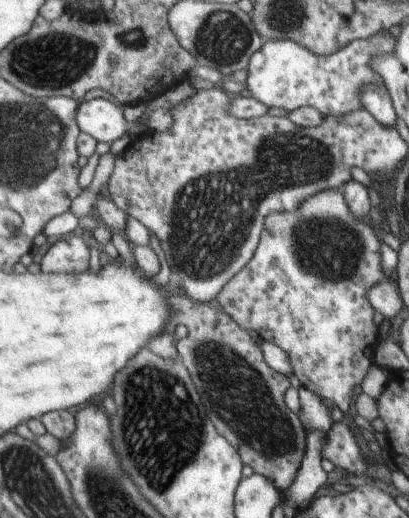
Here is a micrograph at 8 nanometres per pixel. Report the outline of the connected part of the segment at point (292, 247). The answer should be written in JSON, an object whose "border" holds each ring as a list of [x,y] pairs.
{"border":[[[344,188],[322,191],[305,202],[297,211],[274,212],[274,216],[266,220],[262,244],[253,259],[222,288],[216,302],[243,329],[256,330],[264,341],[276,343],[285,350],[302,386],[333,401],[343,412],[344,418],[335,422],[328,434],[323,456],[351,474],[362,474],[372,466],[368,465],[358,438],[350,428],[356,420],[350,419],[348,408],[354,412],[354,404],[362,394],[362,384],[366,384],[366,376],[378,356],[378,324],[374,322],[375,308],[369,292],[372,287],[393,280],[393,277],[384,274],[380,260],[381,242],[375,226],[351,211]]]}

